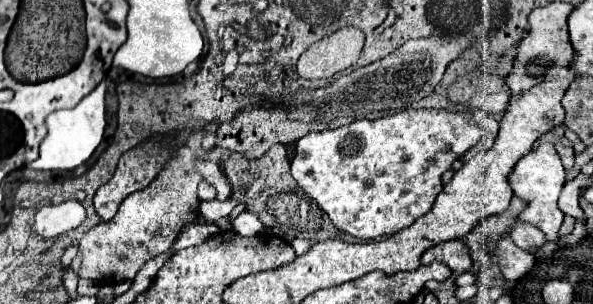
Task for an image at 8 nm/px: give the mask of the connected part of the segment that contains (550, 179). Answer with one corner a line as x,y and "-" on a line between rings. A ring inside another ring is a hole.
539,144
535,150
525,154
517,166
513,166
509,174
509,184
513,190
519,190
519,198
527,202
527,208
521,212
517,222
529,222
537,226
541,232
545,232
547,242
559,240
559,228
563,222
563,212
557,206
557,198
561,194
561,188
565,184
565,168
561,164
561,158
553,144

